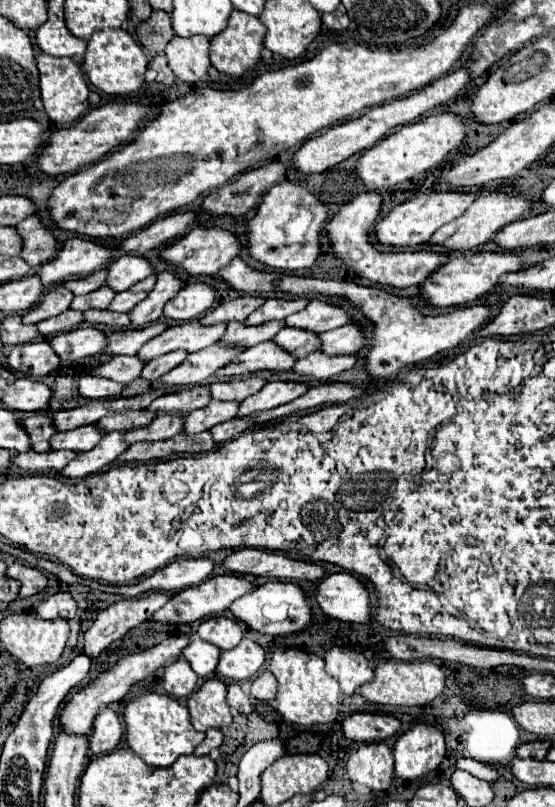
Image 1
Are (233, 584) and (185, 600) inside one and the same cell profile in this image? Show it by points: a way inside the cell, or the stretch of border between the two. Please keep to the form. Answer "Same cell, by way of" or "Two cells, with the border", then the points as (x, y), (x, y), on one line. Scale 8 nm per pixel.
Same cell, by way of (230, 590)

